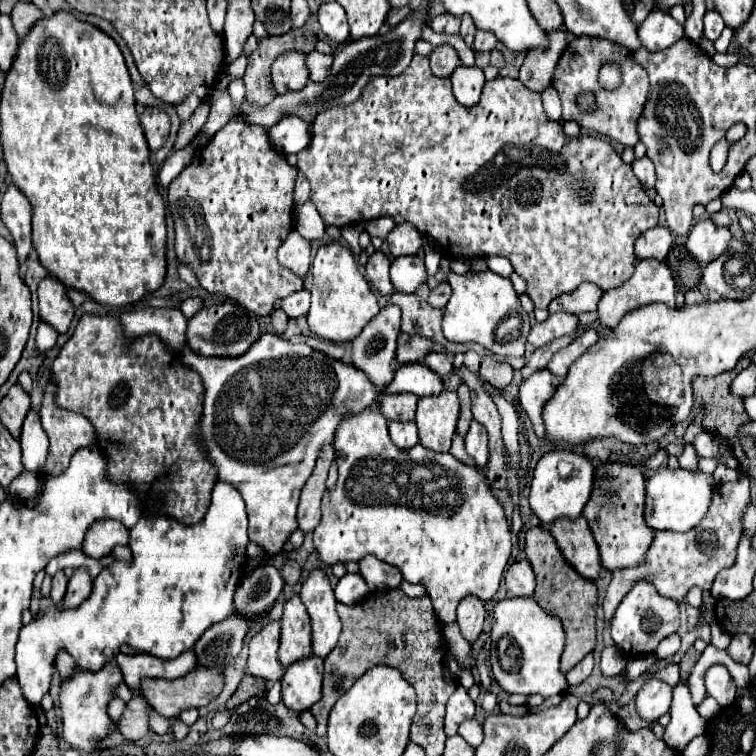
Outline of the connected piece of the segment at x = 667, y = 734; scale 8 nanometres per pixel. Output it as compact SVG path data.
M686 685L674 687L674 699L670 707L670 723L664 727L664 743L676 751L684 751L684 747L698 735L704 733L706 721L698 715L690 691Z

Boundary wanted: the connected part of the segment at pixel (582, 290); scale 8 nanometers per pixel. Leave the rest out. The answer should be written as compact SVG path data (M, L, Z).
M582 283L576 291L572 293L564 293L556 299L550 301L548 311L556 313L556 311L566 311L566 313L584 313L584 311L596 311L596 305L600 301L600 287L596 287L596 283Z

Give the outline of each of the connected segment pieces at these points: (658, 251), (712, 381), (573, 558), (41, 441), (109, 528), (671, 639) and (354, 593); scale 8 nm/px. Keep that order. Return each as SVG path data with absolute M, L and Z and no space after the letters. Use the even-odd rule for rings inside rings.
M652 227L648 231L644 231L638 239L636 239L636 257L638 259L658 259L664 261L668 251L674 245L674 235L672 231L668 231L666 227Z
M740 359L734 371L728 371L724 375L716 377L696 377L692 381L694 389L694 407L700 407L700 403L706 403L706 417L704 417L704 429L726 437L730 443L738 443L738 429L746 423L750 423L748 413L742 407L742 399L732 395L730 385L734 377L748 367L748 359Z
M584 517L580 519L556 519L550 527L552 537L560 545L560 553L572 563L572 567L584 575L586 579L596 579L602 565L600 565L600 555L598 547L594 543L592 531L586 523Z
M28 411L26 415L20 445L22 445L22 461L26 471L40 473L48 455L48 435L42 429L40 415L36 411Z
M98 521L94 523L84 539L84 553L92 559L110 555L116 545L128 545L128 529L116 521Z
M674 633L668 636L668 639L662 639L662 643L660 643L660 647L656 649L654 657L658 657L658 659L664 659L664 657L672 657L672 655L678 651L680 644L680 636L677 633Z
M346 573L336 583L334 587L334 595L340 603L344 605L354 605L358 601L362 601L366 595L368 595L368 587L364 583L364 579L360 579L358 573Z

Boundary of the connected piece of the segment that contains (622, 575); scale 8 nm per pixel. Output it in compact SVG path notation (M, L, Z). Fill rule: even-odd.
M742 475L736 483L722 483L716 487L712 495L712 507L708 507L708 515L686 533L672 533L672 531L656 531L652 539L652 547L646 551L644 563L636 567L626 567L612 573L612 581L606 589L604 597L604 615L606 621L612 619L612 613L628 593L628 589L644 579L652 581L656 591L664 597L680 601L692 587L710 589L718 571L732 567L736 561L736 545L740 539L740 517L744 515L744 507L750 503L750 481Z

